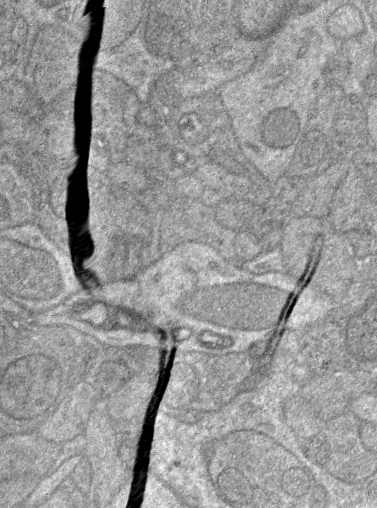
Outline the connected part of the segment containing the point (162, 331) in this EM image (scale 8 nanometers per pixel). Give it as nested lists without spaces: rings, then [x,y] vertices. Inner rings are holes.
[[[190,241],[182,243],[142,269],[130,280],[110,278],[83,282],[72,295],[60,304],[33,313],[33,322],[39,325],[71,326],[92,336],[105,347],[126,348],[135,345],[153,345],[172,349],[188,349],[212,355],[248,352],[256,341],[288,329],[308,329],[328,319],[335,303],[318,285],[286,272],[250,273],[226,260],[212,246]],[[118,305],[134,308],[144,315],[141,323],[121,318]]]

